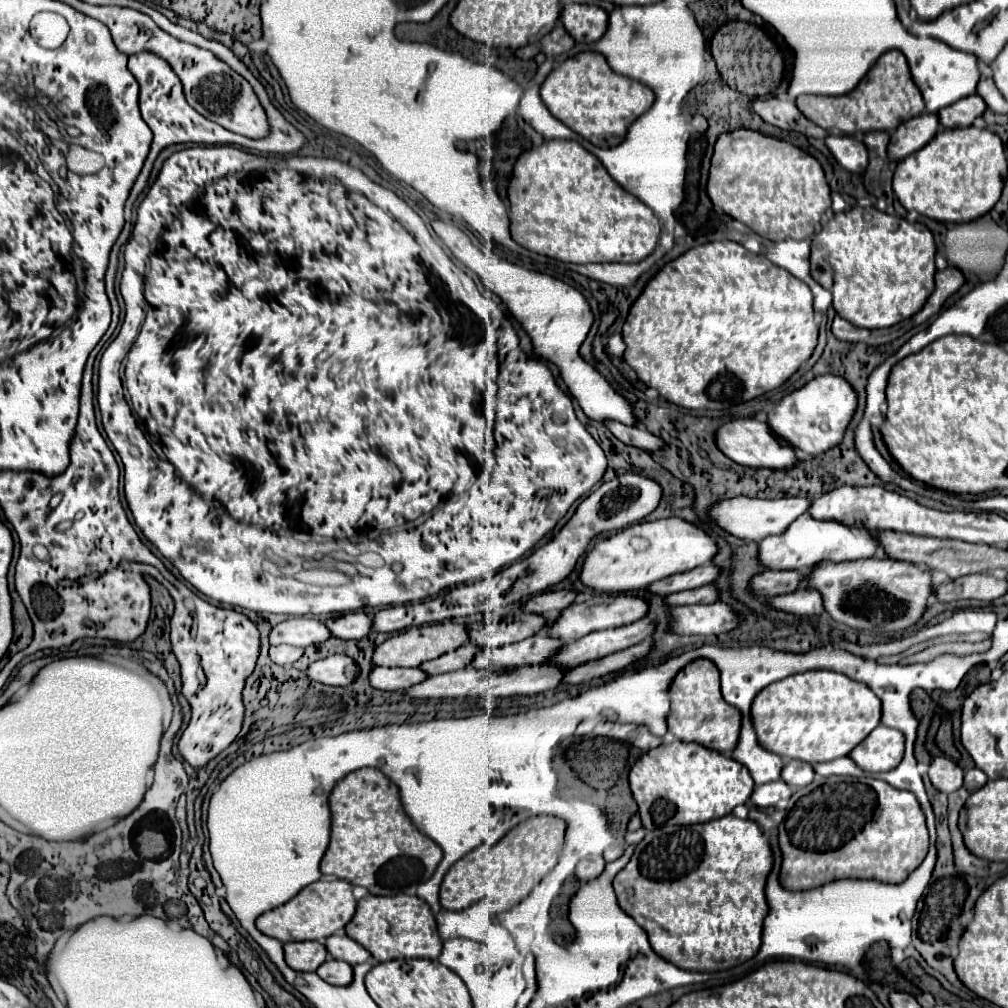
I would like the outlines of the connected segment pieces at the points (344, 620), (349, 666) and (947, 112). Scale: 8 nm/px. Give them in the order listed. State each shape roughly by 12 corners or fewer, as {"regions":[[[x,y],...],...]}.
{"regions":[[[346,613],[326,619],[338,639],[360,639],[370,633],[366,613]],[[332,655],[308,665],[306,675],[324,685],[350,685],[358,667]],[[978,95],[940,109],[940,125],[970,127],[986,111]]]}

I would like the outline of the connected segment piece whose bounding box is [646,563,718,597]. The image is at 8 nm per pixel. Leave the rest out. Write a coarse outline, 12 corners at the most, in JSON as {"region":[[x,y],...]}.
{"region":[[708,565],[648,585],[652,595],[670,595],[708,585],[718,567]]}

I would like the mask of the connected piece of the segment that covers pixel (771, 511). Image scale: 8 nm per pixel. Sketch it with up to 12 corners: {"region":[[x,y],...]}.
{"region":[[730,497],[708,521],[744,543],[784,529],[810,499]]}

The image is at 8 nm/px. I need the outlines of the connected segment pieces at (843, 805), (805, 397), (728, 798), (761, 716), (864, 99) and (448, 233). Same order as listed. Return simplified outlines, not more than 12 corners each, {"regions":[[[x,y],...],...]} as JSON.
{"regions":[[[820,777],[778,825],[780,885],[902,883],[928,853],[916,797]],[[820,375],[768,415],[808,455],[836,447],[856,411],[838,375]],[[662,743],[630,769],[642,825],[706,823],[746,803],[744,765]],[[834,671],[752,701],[760,747],[810,765],[848,755],[882,703]],[[878,57],[854,91],[800,95],[822,129],[894,131],[924,113],[906,57]],[[432,229],[560,369],[590,419],[638,425],[580,357],[594,323],[580,291]]]}

